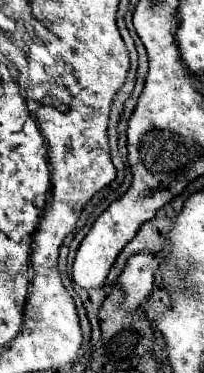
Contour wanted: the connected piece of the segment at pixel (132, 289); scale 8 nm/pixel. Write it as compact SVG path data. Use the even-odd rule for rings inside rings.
M137 253L129 257L123 273L119 275L119 285L125 289L125 309L133 311L151 293L159 257L161 253Z

